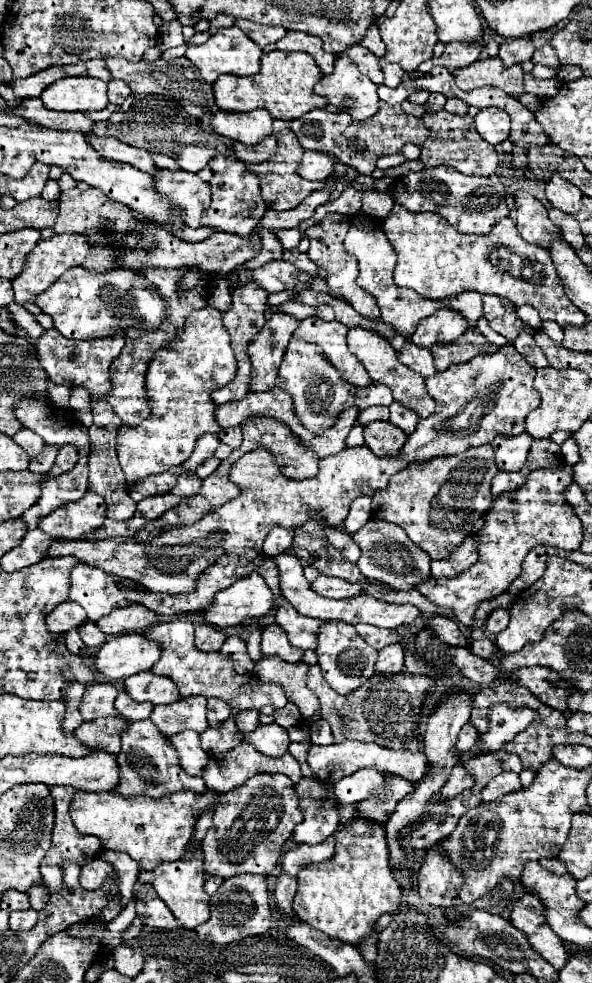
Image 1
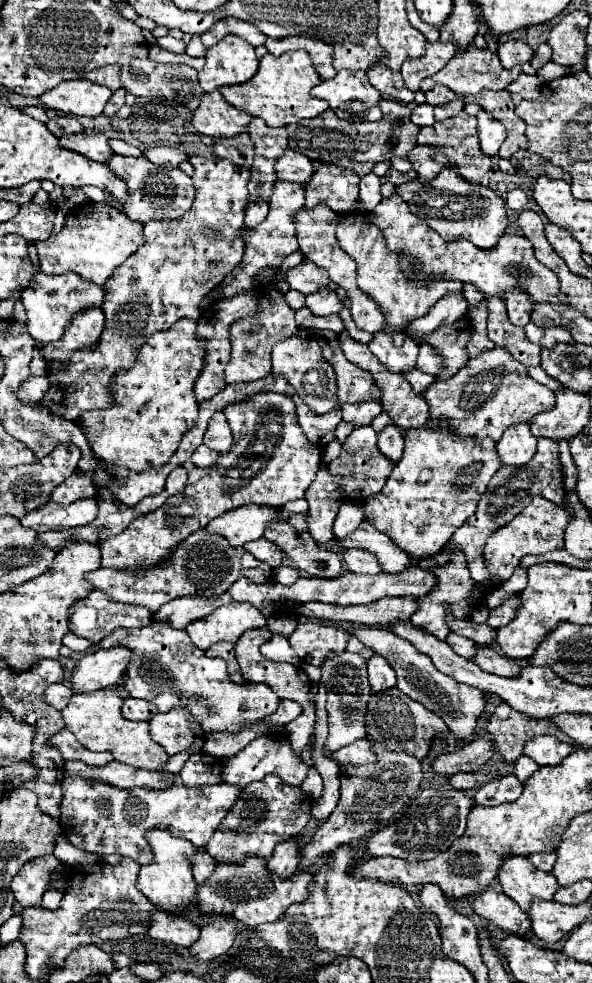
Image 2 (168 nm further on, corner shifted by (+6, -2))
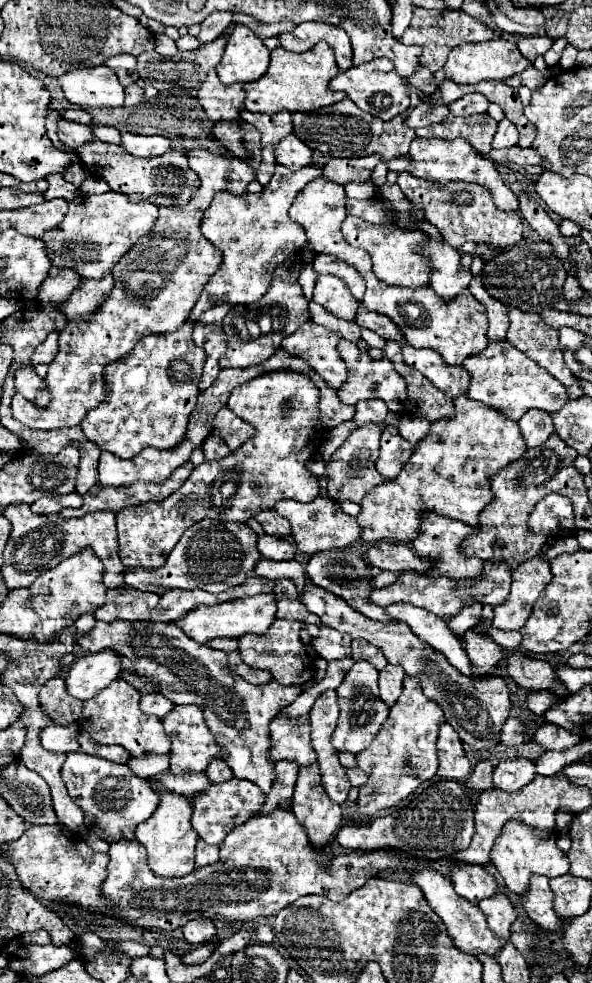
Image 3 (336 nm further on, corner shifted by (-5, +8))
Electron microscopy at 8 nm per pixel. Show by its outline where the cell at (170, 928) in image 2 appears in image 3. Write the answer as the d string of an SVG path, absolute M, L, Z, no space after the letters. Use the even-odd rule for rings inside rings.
M194 919L182 927L182 933L188 943L200 945L216 937L216 927L212 919Z

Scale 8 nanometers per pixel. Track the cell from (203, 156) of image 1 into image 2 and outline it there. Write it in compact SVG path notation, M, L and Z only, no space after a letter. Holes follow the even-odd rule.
M147 147L147 149L141 149L141 153L151 163L167 165L167 167L177 167L181 161L187 159L187 155L175 147Z

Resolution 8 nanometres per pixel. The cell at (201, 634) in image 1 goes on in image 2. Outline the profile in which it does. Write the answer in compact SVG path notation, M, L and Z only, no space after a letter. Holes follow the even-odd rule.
M229 603L227 607L219 607L217 611L213 611L211 615L207 615L205 619L197 619L197 621L189 623L185 627L185 631L191 637L191 641L199 649L205 651L213 643L217 643L217 641L231 641L231 643L235 643L245 631L249 631L249 629L261 629L265 625L267 625L267 619L253 605L249 605L249 603Z

